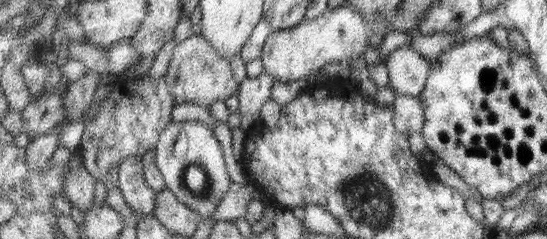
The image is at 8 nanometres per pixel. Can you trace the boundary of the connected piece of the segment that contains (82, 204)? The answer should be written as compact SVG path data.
M82 160L71 163L70 169L65 172L63 191L68 200L83 213L94 206L96 179L86 170Z

